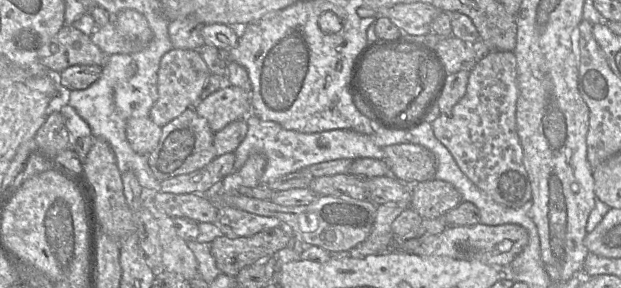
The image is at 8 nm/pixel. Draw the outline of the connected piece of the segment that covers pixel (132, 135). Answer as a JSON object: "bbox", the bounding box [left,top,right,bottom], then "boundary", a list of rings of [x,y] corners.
{"bbox":[126,117,162,156],"boundary":[[[133,117],[126,124],[126,138],[132,149],[141,155],[148,156],[157,146],[162,128],[150,117]]]}

